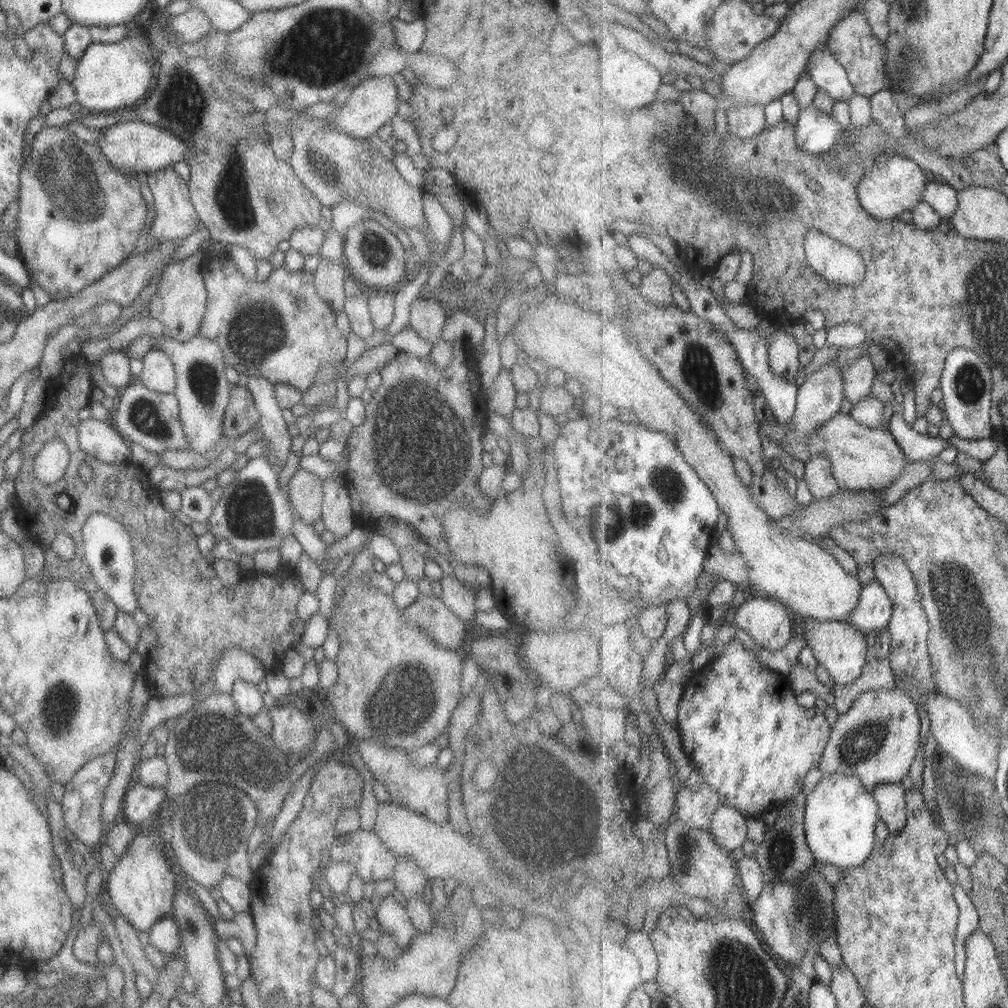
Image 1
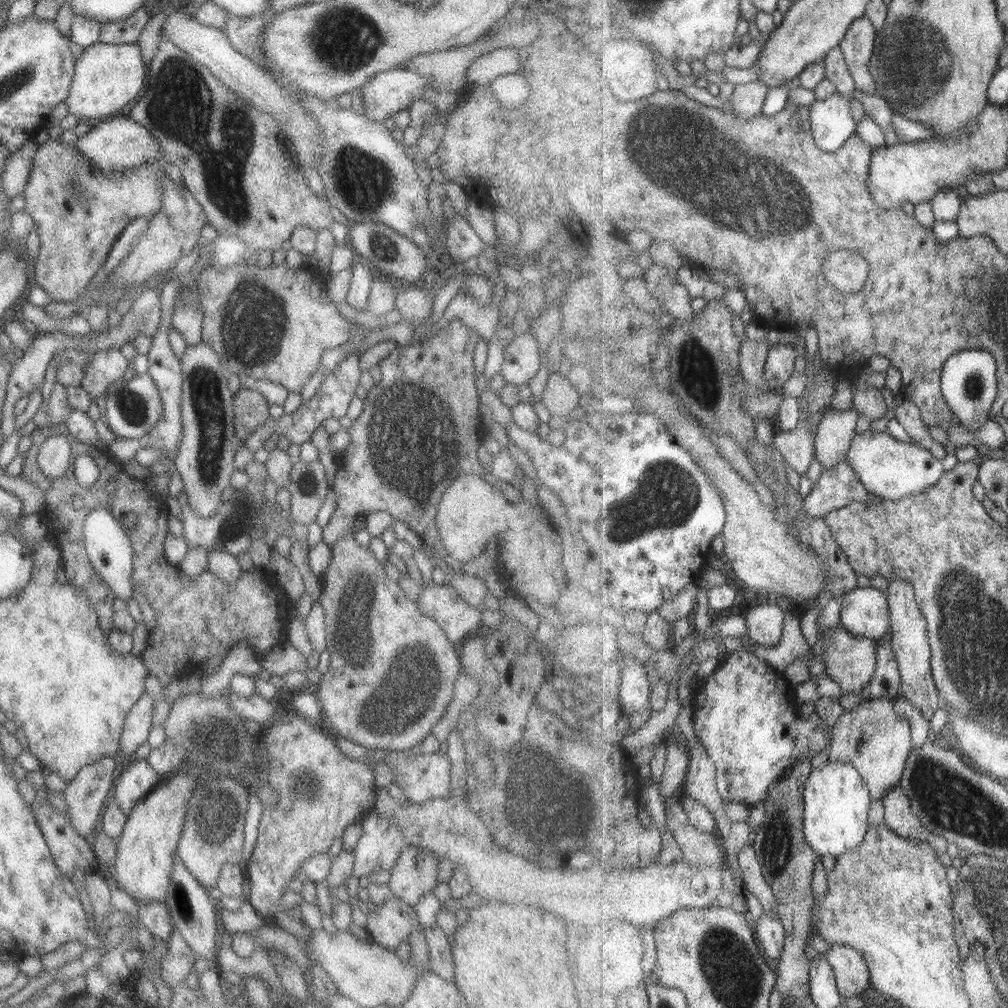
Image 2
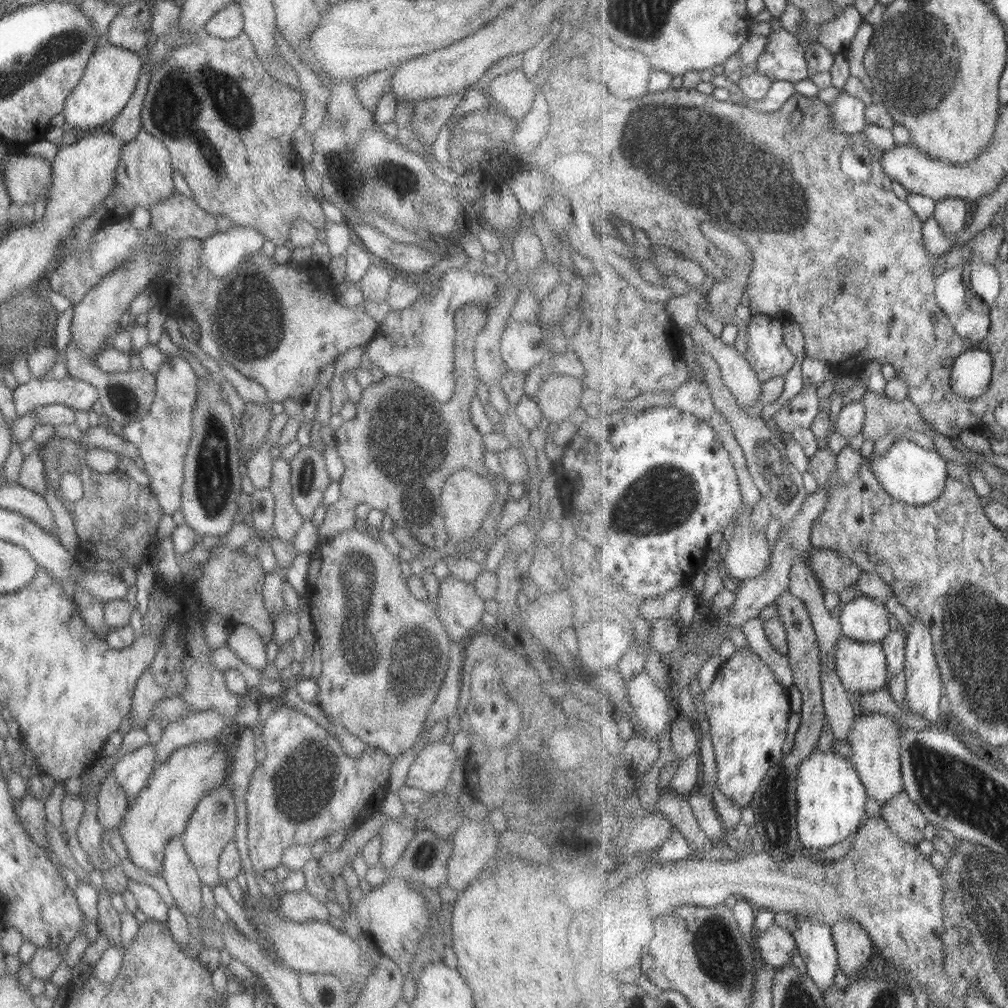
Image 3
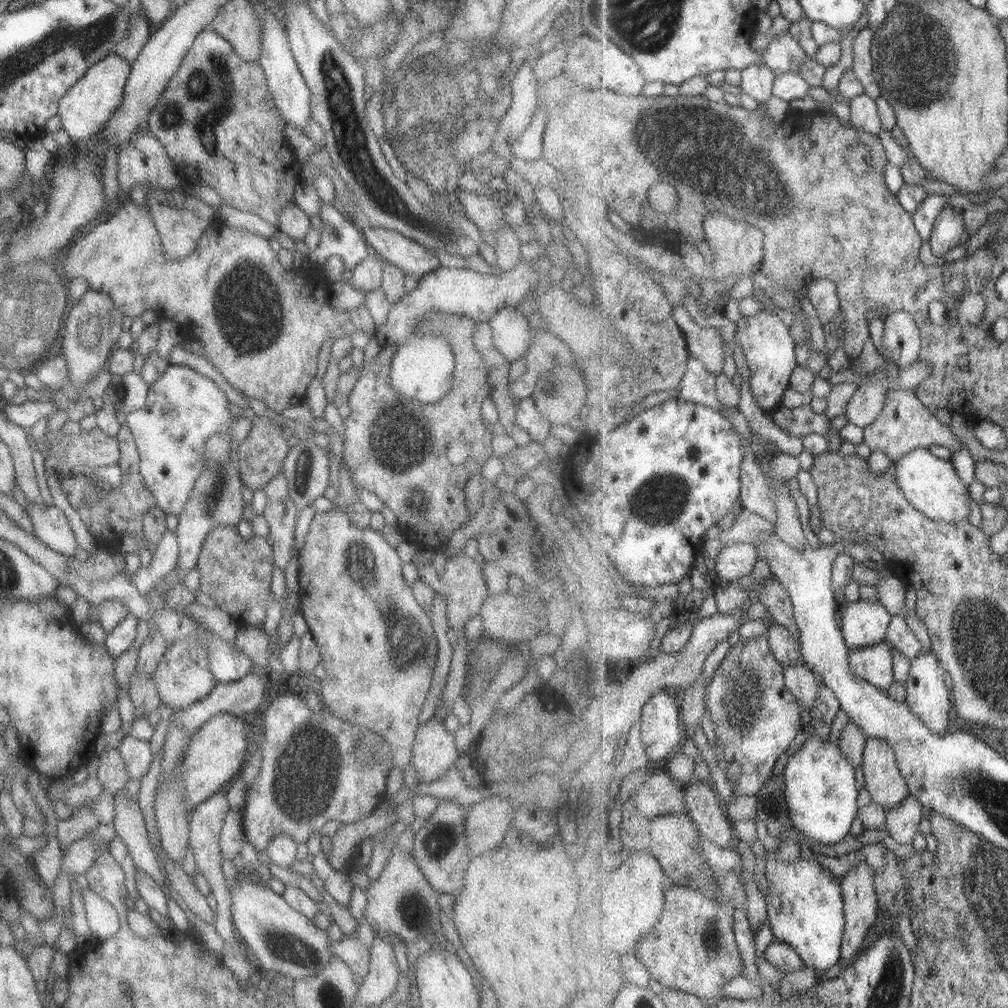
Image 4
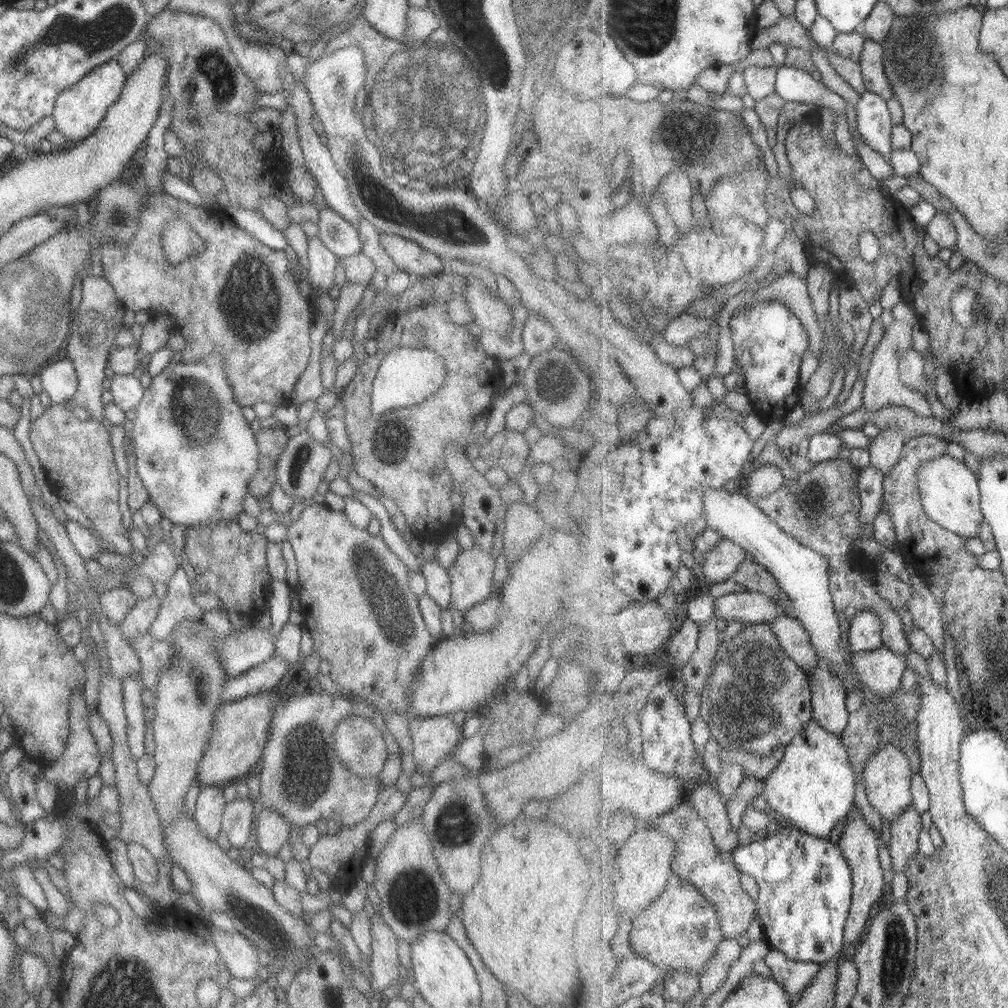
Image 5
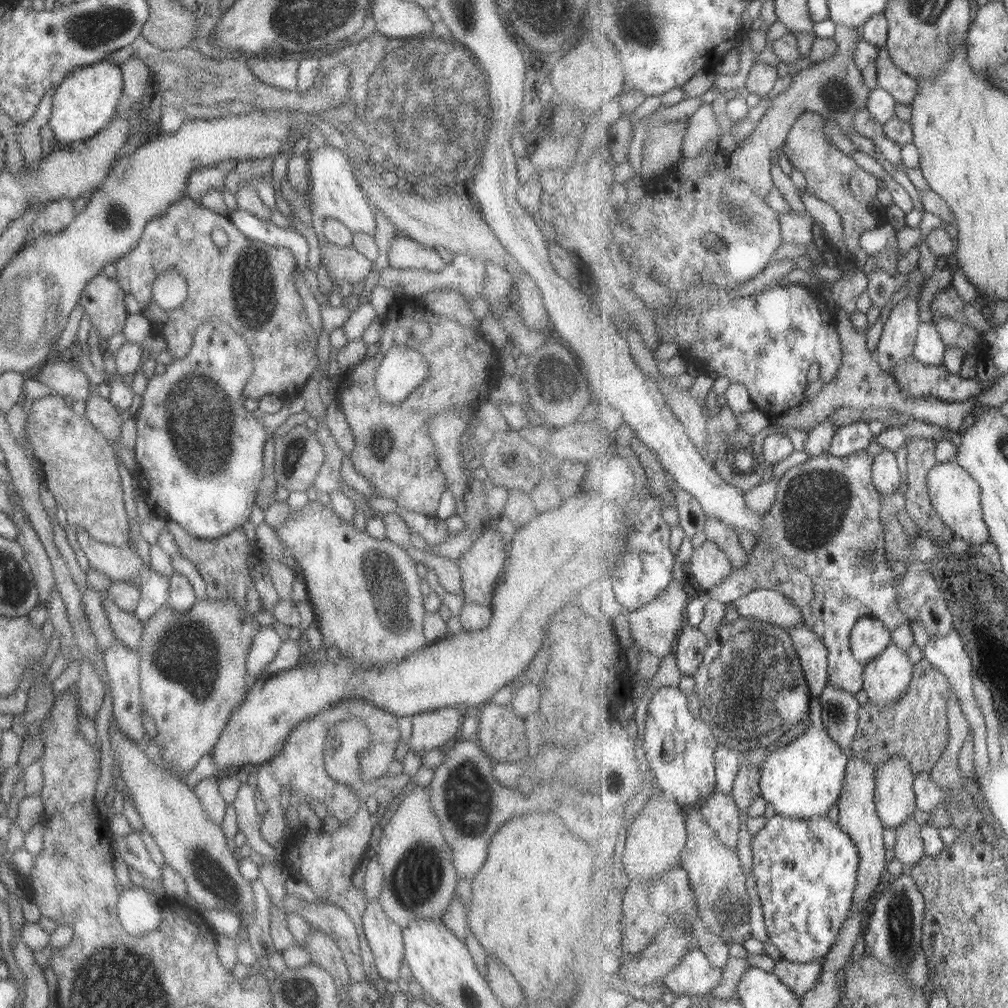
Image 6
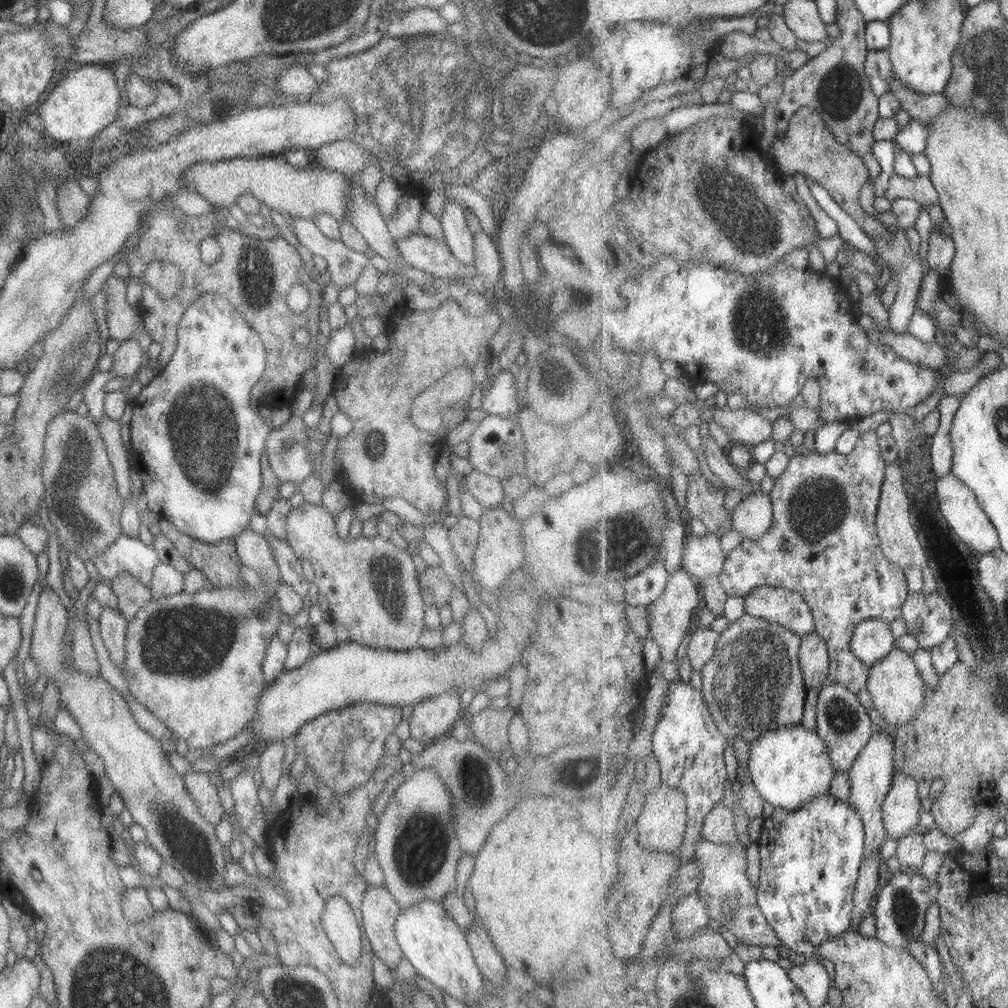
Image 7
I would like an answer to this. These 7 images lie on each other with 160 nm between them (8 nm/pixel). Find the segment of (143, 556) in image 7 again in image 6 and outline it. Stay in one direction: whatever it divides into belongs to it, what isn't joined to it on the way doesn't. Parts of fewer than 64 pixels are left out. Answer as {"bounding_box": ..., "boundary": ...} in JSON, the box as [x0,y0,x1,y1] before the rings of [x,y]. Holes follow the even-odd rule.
{"bounding_box":[75,531,148,582],"boundary":[[[75,531],[77,546],[87,558],[88,566],[97,572],[101,572],[112,582],[132,582],[132,578],[145,570],[148,562],[129,547],[130,543],[123,546],[103,544],[89,538],[85,531]]]}

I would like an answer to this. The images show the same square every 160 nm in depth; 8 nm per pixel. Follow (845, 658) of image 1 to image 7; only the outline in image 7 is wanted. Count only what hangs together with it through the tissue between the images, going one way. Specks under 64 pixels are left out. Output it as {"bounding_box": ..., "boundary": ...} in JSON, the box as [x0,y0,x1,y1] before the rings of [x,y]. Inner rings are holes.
{"bounding_box":[867,647,927,725],"boundary":[[[895,647],[881,662],[870,667],[867,689],[872,694],[875,708],[880,716],[890,725],[902,725],[912,721],[916,712],[924,708],[927,682],[922,677],[914,655]]]}

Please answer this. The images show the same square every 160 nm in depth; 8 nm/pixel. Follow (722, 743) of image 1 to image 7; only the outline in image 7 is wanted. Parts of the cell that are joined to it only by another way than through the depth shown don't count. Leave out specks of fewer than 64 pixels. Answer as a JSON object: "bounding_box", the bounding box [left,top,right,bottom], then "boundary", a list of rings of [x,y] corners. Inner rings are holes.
{"bounding_box":[700,614,808,744],"boundary":[[[750,614],[729,623],[728,629],[721,633],[717,641],[715,656],[700,670],[702,693],[710,708],[711,716],[718,723],[722,733],[730,741],[741,736],[741,739],[751,744],[766,732],[800,724],[808,690],[802,665],[798,659],[802,637],[781,624]]]}

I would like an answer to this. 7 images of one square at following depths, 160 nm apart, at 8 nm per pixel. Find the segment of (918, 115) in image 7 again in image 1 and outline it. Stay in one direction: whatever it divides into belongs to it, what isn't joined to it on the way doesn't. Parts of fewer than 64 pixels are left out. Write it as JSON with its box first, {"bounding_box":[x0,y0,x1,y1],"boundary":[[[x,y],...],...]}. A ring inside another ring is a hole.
{"bounding_box":[827,11,889,97],"boundary":[[[849,11],[849,14],[834,26],[827,45],[850,73],[850,80],[854,83],[857,93],[872,97],[887,88],[889,85],[887,48],[874,33],[874,28],[863,11]]]}

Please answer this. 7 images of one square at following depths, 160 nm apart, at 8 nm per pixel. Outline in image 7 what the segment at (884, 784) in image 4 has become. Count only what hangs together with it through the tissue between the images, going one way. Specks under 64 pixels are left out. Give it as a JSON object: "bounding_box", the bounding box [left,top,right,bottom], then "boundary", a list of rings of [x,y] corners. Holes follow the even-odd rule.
{"bounding_box":[882,772,921,839],"boundary":[[[897,772],[887,798],[882,804],[883,821],[889,839],[907,838],[921,828],[921,796],[918,793],[918,780],[910,774]]]}

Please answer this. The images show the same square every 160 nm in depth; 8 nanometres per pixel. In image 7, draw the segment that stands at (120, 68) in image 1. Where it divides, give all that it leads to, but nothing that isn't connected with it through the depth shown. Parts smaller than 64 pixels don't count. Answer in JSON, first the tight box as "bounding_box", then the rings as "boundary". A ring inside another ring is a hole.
{"bounding_box":[35,64,121,144],"boundary":[[[99,64],[76,65],[55,84],[35,113],[41,118],[43,135],[67,144],[69,140],[85,140],[97,135],[115,118],[121,105],[120,90],[109,68]]]}

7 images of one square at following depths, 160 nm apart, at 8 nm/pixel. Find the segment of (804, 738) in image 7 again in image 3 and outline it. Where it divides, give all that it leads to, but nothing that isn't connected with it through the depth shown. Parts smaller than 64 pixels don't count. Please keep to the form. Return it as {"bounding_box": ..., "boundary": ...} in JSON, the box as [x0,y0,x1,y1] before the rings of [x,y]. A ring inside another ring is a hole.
{"bounding_box":[796,747,870,851],"boundary":[[[820,747],[799,766],[796,793],[798,798],[797,828],[799,840],[808,850],[822,851],[858,833],[865,822],[870,795],[858,769],[847,757],[823,752]]]}

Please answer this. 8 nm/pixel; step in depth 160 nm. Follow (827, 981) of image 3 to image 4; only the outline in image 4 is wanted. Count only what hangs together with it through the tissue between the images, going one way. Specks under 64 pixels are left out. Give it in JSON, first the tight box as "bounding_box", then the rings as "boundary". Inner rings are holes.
{"bounding_box":[754,852,846,975],"boundary":[[[775,852],[772,854],[766,853],[764,858],[756,858],[756,868],[754,872],[759,874],[762,879],[765,879],[768,882],[767,895],[765,895],[764,898],[768,907],[767,918],[770,920],[776,938],[795,948],[795,950],[799,953],[800,958],[805,962],[805,965],[807,965],[807,967],[814,967],[822,975],[823,971],[833,968],[835,964],[842,964],[842,942],[843,935],[846,934],[846,902],[845,899],[843,899],[841,878],[835,877],[831,872],[829,872],[829,870],[827,870],[827,868],[825,868],[825,866],[821,866],[821,864],[815,860],[815,858],[819,856],[821,857],[823,854],[815,854],[814,860],[807,861],[804,860],[803,856],[800,854],[797,860],[789,864],[789,862],[778,859],[777,856],[775,856]]]}

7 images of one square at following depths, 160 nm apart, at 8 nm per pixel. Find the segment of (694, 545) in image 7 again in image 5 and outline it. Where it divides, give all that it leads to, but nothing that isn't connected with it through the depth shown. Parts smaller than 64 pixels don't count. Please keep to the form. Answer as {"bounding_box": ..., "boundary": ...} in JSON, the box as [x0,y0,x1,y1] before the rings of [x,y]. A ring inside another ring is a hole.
{"bounding_box":[703,539,749,585],"boundary":[[[722,539],[709,552],[703,553],[704,573],[710,585],[734,578],[749,554],[735,541]]]}

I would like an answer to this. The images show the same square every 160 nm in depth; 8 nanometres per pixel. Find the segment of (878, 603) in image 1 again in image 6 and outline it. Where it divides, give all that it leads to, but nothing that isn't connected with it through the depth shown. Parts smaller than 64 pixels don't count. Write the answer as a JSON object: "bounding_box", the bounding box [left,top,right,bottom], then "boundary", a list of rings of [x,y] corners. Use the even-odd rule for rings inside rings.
{"bounding_box":[850,616,892,665],"boundary":[[[872,616],[863,617],[854,627],[850,643],[854,655],[866,665],[875,660],[892,643],[892,633],[882,620]]]}

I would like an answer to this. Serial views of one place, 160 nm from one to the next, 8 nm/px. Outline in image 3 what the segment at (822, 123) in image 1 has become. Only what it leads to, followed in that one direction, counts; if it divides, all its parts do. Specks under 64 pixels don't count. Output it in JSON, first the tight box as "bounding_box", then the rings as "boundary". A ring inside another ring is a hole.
{"bounding_box":[829,90,870,134],"boundary":[[[845,90],[841,91],[829,105],[836,130],[847,134],[857,134],[857,132],[864,132],[866,126],[870,124],[865,118],[868,107],[866,102],[851,96]]]}

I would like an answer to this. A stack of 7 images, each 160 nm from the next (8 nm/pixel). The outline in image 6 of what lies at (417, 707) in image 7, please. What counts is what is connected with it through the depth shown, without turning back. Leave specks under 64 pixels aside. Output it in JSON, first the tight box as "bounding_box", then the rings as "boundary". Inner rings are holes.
{"bounding_box":[408,708,462,759],"boundary":[[[439,708],[411,717],[411,736],[408,738],[409,753],[418,759],[435,749],[444,749],[458,738],[462,715],[456,708]]]}

